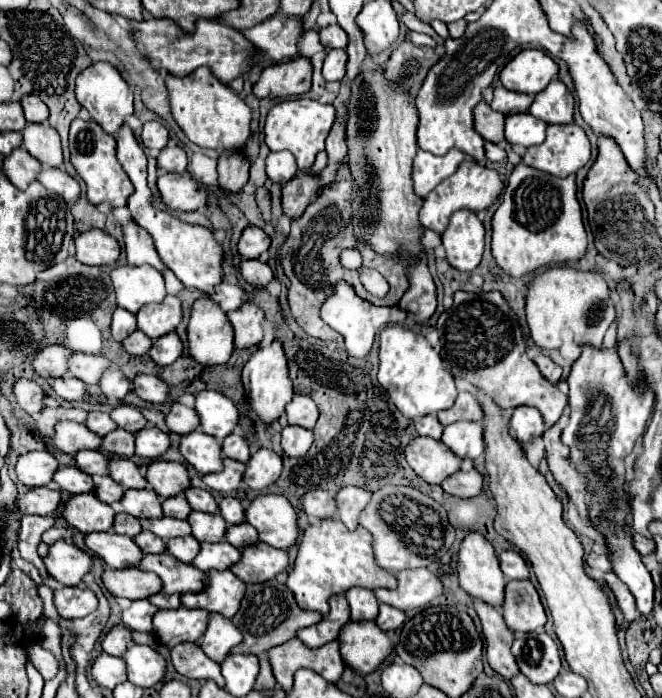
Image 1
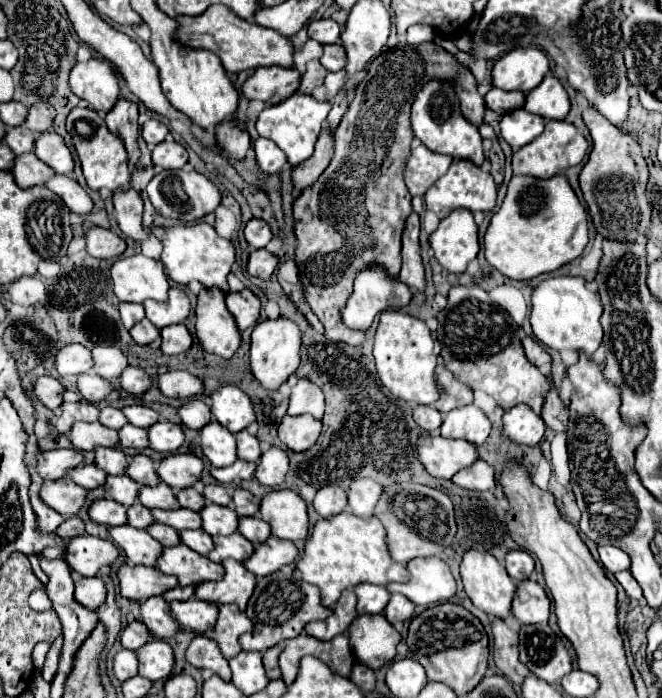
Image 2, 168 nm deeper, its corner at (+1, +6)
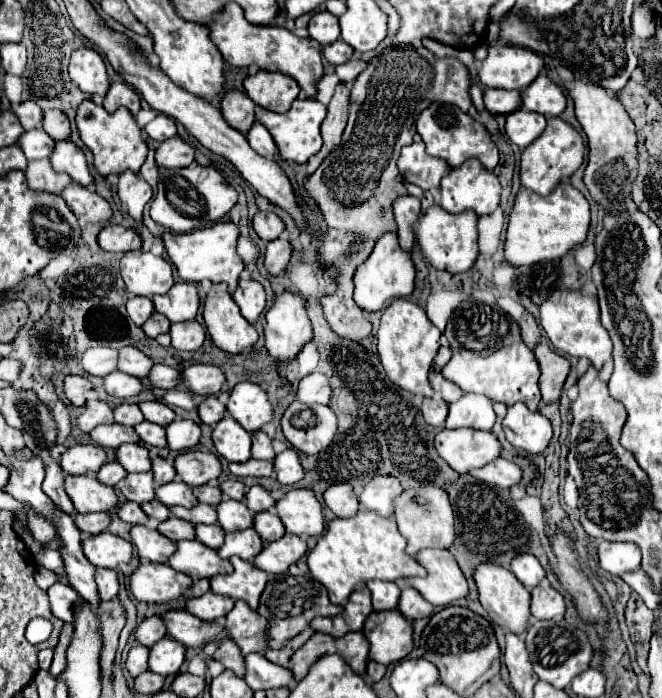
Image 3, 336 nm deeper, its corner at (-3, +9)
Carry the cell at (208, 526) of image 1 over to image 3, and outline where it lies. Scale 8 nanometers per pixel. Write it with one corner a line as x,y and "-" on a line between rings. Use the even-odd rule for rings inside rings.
225,498
217,506
217,514
219,514
219,524
221,524
221,528
225,532
235,532
235,530
251,528
253,526
253,518
255,518
243,502
229,500
229,498

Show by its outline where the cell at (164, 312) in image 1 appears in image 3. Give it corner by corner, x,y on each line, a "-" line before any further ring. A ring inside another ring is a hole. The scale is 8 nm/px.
179,282
167,294
153,296
153,304
157,312
169,318
169,322
187,322
195,320
201,300
195,284

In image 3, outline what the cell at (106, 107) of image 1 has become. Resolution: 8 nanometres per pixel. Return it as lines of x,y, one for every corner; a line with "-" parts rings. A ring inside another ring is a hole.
81,46
75,50
75,54
71,54
69,76
87,94
99,94
99,96
107,94
109,78
105,62
93,48

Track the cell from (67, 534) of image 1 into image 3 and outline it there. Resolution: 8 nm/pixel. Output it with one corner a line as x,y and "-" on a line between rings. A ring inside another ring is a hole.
95,512
95,514
77,514
75,516
75,524
79,526
81,532
85,534
99,534
99,532
105,532
107,526
109,526
111,518
107,512

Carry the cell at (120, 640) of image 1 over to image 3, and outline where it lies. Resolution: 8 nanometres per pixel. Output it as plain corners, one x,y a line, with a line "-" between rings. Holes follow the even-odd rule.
151,616
151,618
145,618
137,630
135,630
135,638
139,644
151,648
155,642
159,642
163,636
167,634
167,628
165,628
165,622
161,616

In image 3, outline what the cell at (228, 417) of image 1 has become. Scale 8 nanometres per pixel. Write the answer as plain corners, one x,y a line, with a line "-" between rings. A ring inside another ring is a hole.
241,382
233,388
227,412
249,432
257,432
273,420
273,406
267,392
253,382

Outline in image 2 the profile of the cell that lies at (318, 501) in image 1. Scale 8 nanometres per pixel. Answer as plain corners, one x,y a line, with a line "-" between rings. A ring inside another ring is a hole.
325,485
325,487
321,487
317,491
313,507
321,517
325,517
325,519
333,517
333,515
345,511
347,495
339,485

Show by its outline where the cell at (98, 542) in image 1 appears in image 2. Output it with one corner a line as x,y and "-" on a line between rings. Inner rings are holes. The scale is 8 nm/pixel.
119,525
109,529
111,541
125,553
125,563
127,565
155,565
163,545
155,541
147,531
129,527
129,525

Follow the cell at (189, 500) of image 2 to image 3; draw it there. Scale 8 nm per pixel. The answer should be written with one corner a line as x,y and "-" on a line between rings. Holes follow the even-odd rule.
203,484
199,488
193,488
193,494
199,498
199,502
211,504
211,506
217,506
223,500
223,492
217,484

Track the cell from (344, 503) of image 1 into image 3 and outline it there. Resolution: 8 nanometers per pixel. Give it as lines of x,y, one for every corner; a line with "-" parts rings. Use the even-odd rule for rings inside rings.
375,476
359,496
359,502
377,514
393,516
395,498
403,492
403,486
393,476

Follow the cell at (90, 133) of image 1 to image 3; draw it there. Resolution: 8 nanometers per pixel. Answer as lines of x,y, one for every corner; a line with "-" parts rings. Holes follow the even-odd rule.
83,100
77,110
77,128
85,146
93,152
95,168
101,176
121,174
123,170
139,172
141,164
147,158
147,142
141,136
141,128
135,122
135,116
127,108
117,108
115,112
107,112
103,106
93,100

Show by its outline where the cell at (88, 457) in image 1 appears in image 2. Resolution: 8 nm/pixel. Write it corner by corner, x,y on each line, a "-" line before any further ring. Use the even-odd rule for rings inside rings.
95,447
95,465
109,475
121,475
127,467
127,455
117,447

